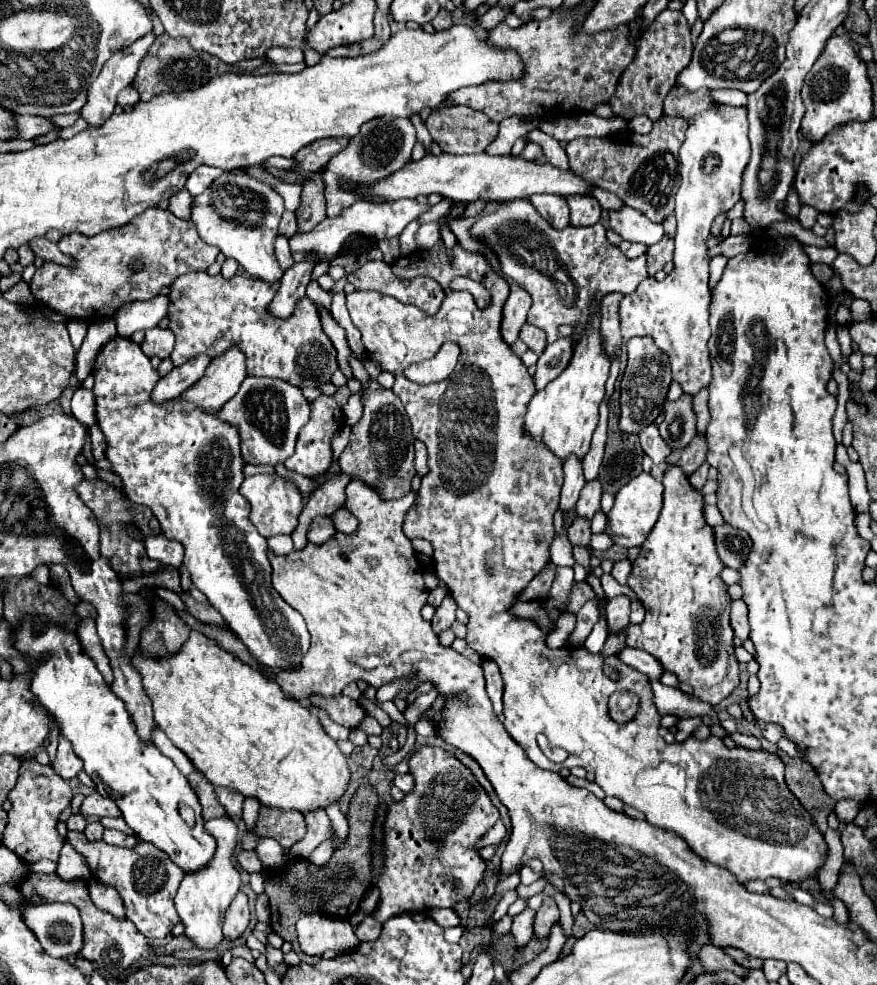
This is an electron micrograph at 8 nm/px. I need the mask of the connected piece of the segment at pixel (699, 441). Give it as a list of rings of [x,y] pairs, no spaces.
[[[695,434],[695,438],[689,442],[689,446],[685,446],[681,450],[673,450],[665,462],[675,464],[675,466],[679,464],[683,468],[683,472],[687,476],[691,476],[705,462],[707,452],[709,452],[709,446],[707,446],[705,434]]]

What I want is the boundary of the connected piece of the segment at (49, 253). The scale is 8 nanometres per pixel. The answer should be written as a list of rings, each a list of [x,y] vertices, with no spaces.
[[[37,238],[37,242],[29,242],[29,246],[33,248],[35,256],[47,260],[47,262],[55,262],[55,264],[61,264],[61,266],[75,266],[75,258],[71,258],[69,254],[63,254],[59,250],[57,244],[45,240],[45,238]]]

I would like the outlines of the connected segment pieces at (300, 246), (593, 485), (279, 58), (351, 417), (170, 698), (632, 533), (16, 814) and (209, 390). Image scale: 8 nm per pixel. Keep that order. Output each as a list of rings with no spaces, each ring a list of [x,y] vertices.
[[[411,198],[395,200],[395,202],[357,200],[349,208],[345,208],[339,216],[325,218],[313,232],[291,236],[289,246],[291,246],[291,252],[309,252],[311,250],[311,252],[319,252],[319,254],[325,254],[325,256],[335,256],[349,236],[361,234],[361,236],[377,238],[377,240],[393,238],[393,236],[399,236],[409,222],[417,220],[427,210],[431,210],[431,204],[419,204],[417,200],[411,200]]]
[[[595,478],[591,482],[585,484],[585,488],[581,490],[579,502],[577,502],[577,516],[585,516],[585,518],[593,518],[593,514],[599,510],[601,506],[601,480]]]
[[[273,48],[269,50],[267,60],[275,64],[297,64],[303,62],[303,52],[301,48]]]
[[[353,394],[347,402],[347,406],[343,408],[343,414],[345,414],[345,422],[349,426],[353,426],[357,420],[361,420],[361,414],[363,414],[363,406],[361,406],[361,394]]]
[[[191,630],[189,640],[177,654],[165,658],[147,658],[137,650],[133,666],[141,674],[143,690],[153,702],[157,726],[187,754],[213,786],[229,786],[247,798],[255,796],[265,806],[299,812],[319,806],[327,808],[343,796],[349,782],[349,766],[335,740],[321,728],[317,714],[305,710],[299,702],[293,702],[293,698],[287,698],[273,678],[249,668],[199,630]]]
[[[641,472],[637,478],[633,478],[629,484],[625,484],[615,494],[615,506],[607,514],[605,534],[613,540],[613,544],[617,544],[625,550],[629,550],[633,546],[641,546],[659,518],[661,504],[663,504],[663,484],[659,480],[655,480],[651,474]]]
[[[35,758],[23,760],[17,786],[9,792],[9,800],[13,808],[9,810],[9,822],[3,834],[3,844],[9,846],[15,854],[21,854],[21,858],[25,858],[25,862],[29,864],[41,858],[57,862],[59,852],[65,844],[65,838],[57,834],[55,826],[57,826],[59,814],[63,812],[63,808],[71,804],[71,798],[73,798],[73,792],[67,780],[55,774],[51,766],[39,764]]]
[[[231,348],[221,358],[211,360],[203,378],[187,388],[181,398],[195,404],[203,412],[217,412],[237,394],[245,376],[245,356],[237,348]]]

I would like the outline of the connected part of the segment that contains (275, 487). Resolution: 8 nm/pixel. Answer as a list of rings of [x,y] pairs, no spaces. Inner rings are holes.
[[[249,476],[241,484],[239,492],[249,500],[251,504],[251,522],[257,526],[259,534],[265,538],[271,538],[275,534],[291,534],[297,526],[297,518],[301,514],[301,494],[293,482],[281,480],[281,476]]]

